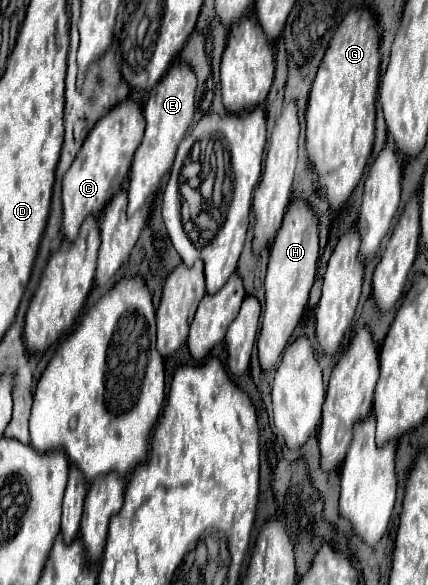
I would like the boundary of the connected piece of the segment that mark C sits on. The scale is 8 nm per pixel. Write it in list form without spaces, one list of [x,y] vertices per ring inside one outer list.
[[[125,100],[105,114],[89,132],[83,148],[79,150],[71,170],[63,178],[63,234],[73,242],[87,216],[97,216],[105,204],[117,194],[119,186],[129,174],[133,154],[143,140],[143,112],[133,100]]]

